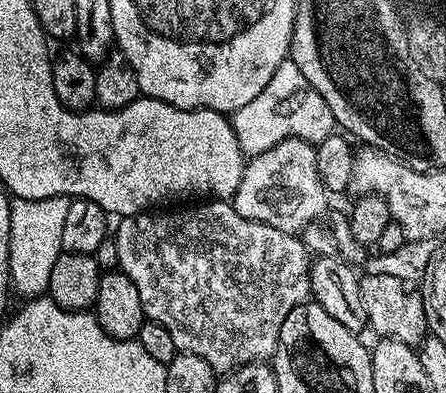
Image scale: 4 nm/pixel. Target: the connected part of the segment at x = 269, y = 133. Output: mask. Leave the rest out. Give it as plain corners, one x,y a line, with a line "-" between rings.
289,60
280,64
276,76
272,76
268,82
268,88
264,88
256,100
234,111
232,121
242,153
247,156
268,152
289,138
317,144
336,130
332,112
328,104
324,104
324,96
320,96
320,92
316,92
316,88
304,80
304,72
300,72
300,68

